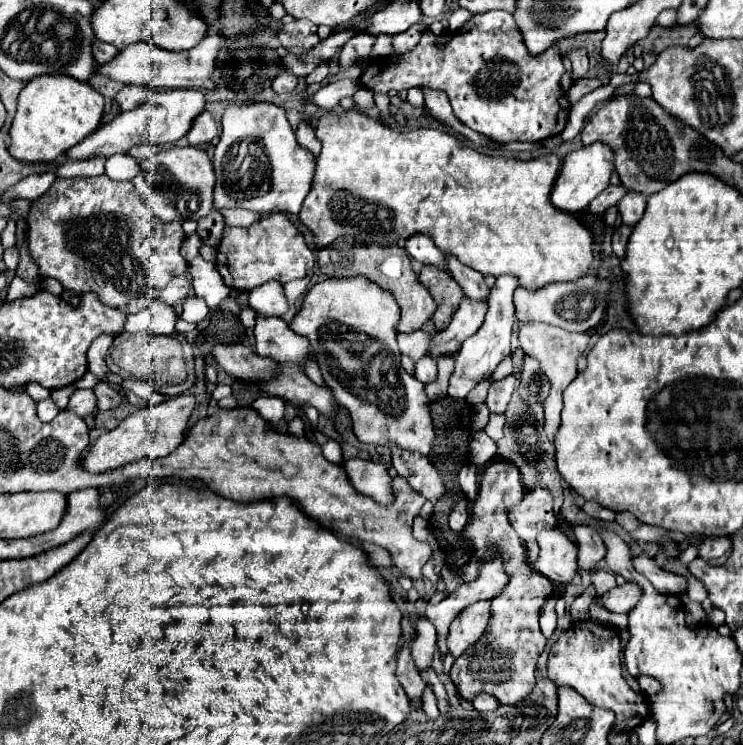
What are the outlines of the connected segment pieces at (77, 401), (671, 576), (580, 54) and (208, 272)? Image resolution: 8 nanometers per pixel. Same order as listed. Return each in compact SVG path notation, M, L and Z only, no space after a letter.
M75 389L75 393L69 399L67 409L79 417L85 417L89 413L93 413L95 409L95 395L91 389Z
M639 555L633 559L633 565L635 569L639 569L641 575L645 575L651 585L655 585L655 589L659 593L667 593L667 595L677 595L677 593L685 593L687 591L687 577L683 575L677 575L673 571L665 571L661 569L653 557L647 557L647 555Z
M583 47L573 49L567 53L567 59L572 65L572 82L578 81L581 77L585 77L587 69L589 69L589 59L587 59L587 51Z
M195 257L189 263L189 273L193 279L195 295L203 297L211 309L219 307L219 303L231 293L231 289L227 289L227 285L225 285L223 277L219 277L215 263L205 261L203 257Z

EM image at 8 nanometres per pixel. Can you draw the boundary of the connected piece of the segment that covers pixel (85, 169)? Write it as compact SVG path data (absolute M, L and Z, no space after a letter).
M97 157L91 161L67 161L65 165L59 165L55 171L59 179L79 179L79 177L89 177L91 173L103 173L103 163L105 159Z

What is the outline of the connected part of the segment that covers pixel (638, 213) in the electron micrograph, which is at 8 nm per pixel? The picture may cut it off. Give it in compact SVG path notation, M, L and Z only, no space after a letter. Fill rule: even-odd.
M627 193L619 203L617 203L617 209L619 209L619 215L623 219L625 225L633 227L645 213L645 205L647 205L647 197L643 197L641 193Z

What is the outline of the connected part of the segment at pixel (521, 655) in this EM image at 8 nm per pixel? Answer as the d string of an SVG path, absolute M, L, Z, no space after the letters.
M491 463L481 477L479 497L473 503L471 519L463 531L467 543L477 551L483 551L487 543L493 543L497 553L505 559L507 573L511 577L503 593L493 599L491 629L471 645L465 657L457 657L449 671L451 681L465 701L473 701L477 693L485 691L495 695L501 703L511 705L527 697L535 687L535 665L545 647L545 637L539 631L539 613L553 593L553 583L531 569L525 547L509 525L509 509L523 499L523 493L521 475L513 463Z

